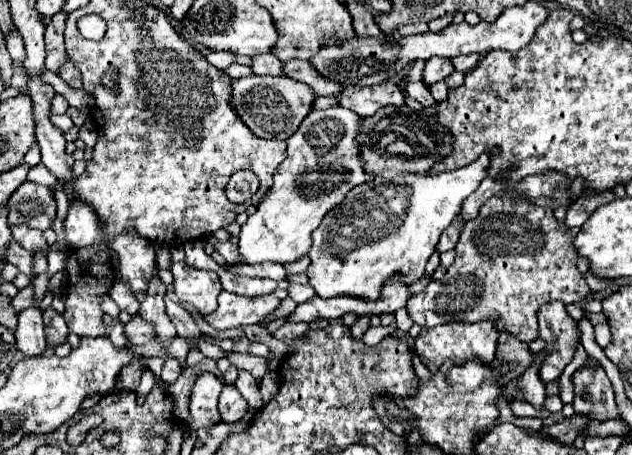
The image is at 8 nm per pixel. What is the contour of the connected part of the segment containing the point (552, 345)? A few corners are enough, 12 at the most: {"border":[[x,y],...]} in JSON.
{"border":[[562,302],[538,310],[546,340],[544,382],[554,382],[580,346],[578,322]]}

